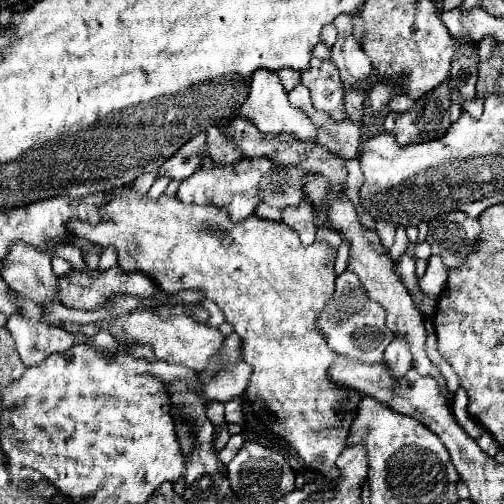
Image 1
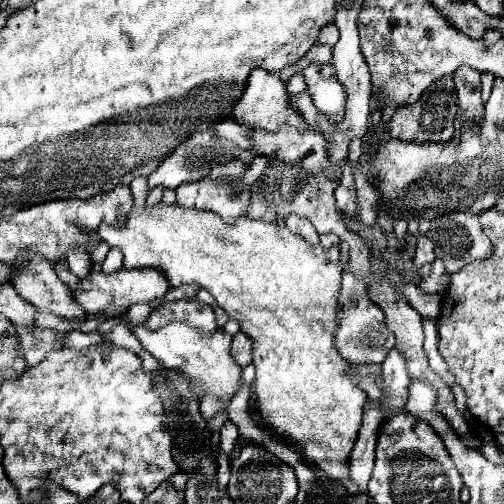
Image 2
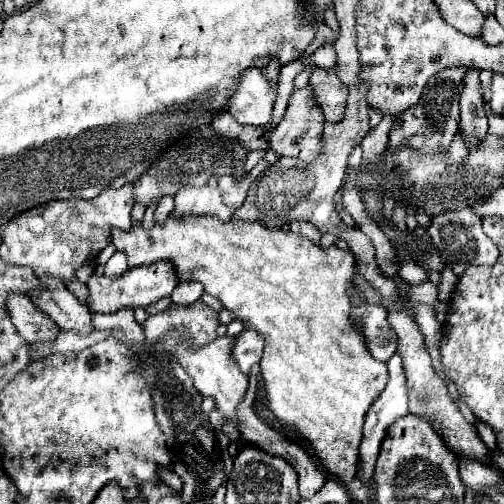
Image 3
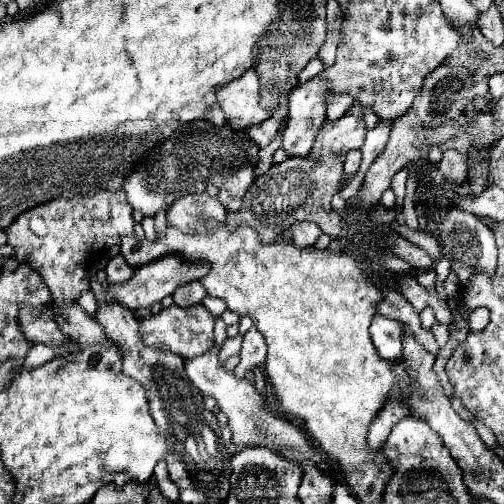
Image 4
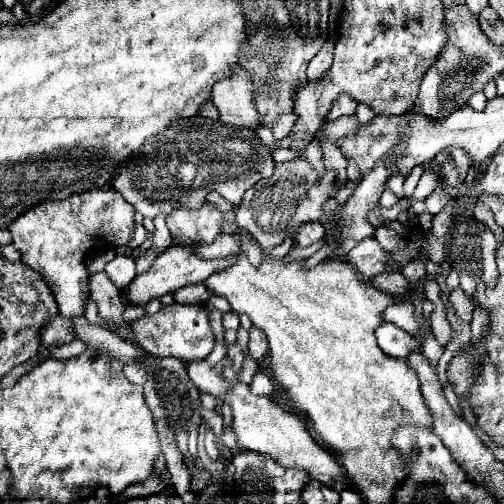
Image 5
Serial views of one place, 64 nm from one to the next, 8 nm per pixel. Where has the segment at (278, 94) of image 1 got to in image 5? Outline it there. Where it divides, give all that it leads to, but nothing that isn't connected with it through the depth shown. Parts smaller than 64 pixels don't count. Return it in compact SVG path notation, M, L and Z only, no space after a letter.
M240 66L234 68L230 78L214 84L212 102L220 112L220 120L232 128L256 128L260 124L252 76Z

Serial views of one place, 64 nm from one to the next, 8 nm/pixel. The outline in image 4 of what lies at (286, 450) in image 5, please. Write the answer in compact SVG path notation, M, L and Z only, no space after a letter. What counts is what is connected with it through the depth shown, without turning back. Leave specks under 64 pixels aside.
M214 344L206 354L196 356L190 360L184 360L184 366L188 370L188 378L192 380L192 384L204 394L204 396L212 396L218 402L220 412L224 412L228 416L228 426L232 430L232 444L238 448L246 448L246 446L268 446L268 448L278 448L278 454L282 454L284 448L292 448L296 450L296 454L300 454L304 460L314 462L318 468L328 470L328 460L324 460L324 456L320 456L320 450L316 450L314 446L308 444L306 436L302 434L302 430L292 424L290 420L284 420L284 416L274 416L272 412L266 410L264 406L264 398L256 392L256 388L248 382L248 380L240 380L234 372L228 372L224 368L224 364L220 362L220 346Z

